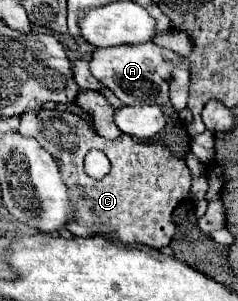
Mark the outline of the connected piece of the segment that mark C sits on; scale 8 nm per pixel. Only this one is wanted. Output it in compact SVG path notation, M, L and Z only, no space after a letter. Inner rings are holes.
M57 109L25 113L21 121L21 135L35 137L57 161L63 181L67 183L71 193L71 205L75 207L75 219L67 223L67 229L73 235L103 235L121 243L147 245L153 249L169 245L175 233L171 213L177 203L189 193L191 171L183 159L171 155L163 141L137 143L129 135L121 135L119 139L107 141L97 135L79 115ZM91 149L103 151L111 161L111 171L101 181L91 179L83 171L83 159Z

